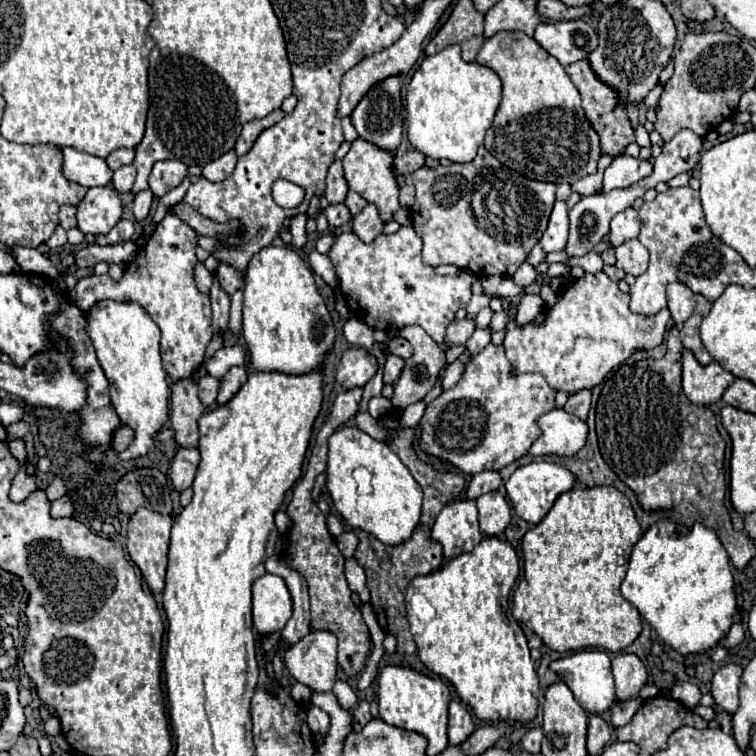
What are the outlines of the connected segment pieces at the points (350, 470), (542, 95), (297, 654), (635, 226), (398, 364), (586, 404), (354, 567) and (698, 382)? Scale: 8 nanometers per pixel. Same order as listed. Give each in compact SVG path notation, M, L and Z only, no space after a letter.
M344 426L328 438L326 488L334 508L352 528L366 530L384 544L408 540L420 520L422 488L410 470L386 442L368 436L356 426Z
M504 30L484 42L476 62L492 68L504 88L496 118L484 140L492 156L532 180L552 184L572 184L596 172L602 156L598 134L584 116L578 88L554 56L524 32Z
M310 630L284 652L288 672L314 692L328 692L336 680L338 640L328 630Z
M626 208L624 212L616 214L610 222L610 232L604 240L608 240L612 246L622 244L624 240L638 238L640 234L640 216L634 208Z
M390 354L386 358L386 366L384 366L384 382L386 384L394 384L398 380L402 368L404 368L404 360L398 358L398 356L394 356L394 354Z
M580 390L580 392L574 392L568 402L564 404L564 410L566 412L572 412L574 416L578 416L580 420L586 420L588 416L588 410L590 410L590 396L592 396L592 390Z
M346 558L344 574L346 574L346 580L348 580L350 590L356 592L362 602L368 602L368 600L370 600L370 592L368 592L368 588L366 588L366 574L364 574L364 568L362 568L354 558Z
M690 350L682 352L682 390L694 404L708 406L718 402L732 380L734 376L718 362L702 366Z

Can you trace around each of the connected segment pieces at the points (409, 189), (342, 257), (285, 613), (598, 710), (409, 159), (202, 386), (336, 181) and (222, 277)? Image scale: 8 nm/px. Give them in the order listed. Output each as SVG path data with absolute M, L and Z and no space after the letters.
M404 184L400 188L400 206L402 208L410 208L414 204L414 186L412 184Z
M412 224L402 226L394 234L380 234L370 244L364 244L354 232L342 232L342 234L338 234L338 240L332 246L332 250L328 252L328 256L336 268L340 290L346 298L346 304L358 320L364 320L370 328L392 330L392 332L396 332L404 326L418 324L420 328L424 328L428 332L428 336L438 346L448 348L448 344L444 344L446 342L446 328L456 318L458 308L468 304L468 300L472 296L470 284L476 280L476 276L472 276L470 272L462 272L462 276L458 276L458 278L438 276L432 266L422 262L422 240L416 234L416 230L412 228Z
M264 574L252 584L252 616L260 634L282 630L292 616L292 598L280 576Z
M580 650L580 652L574 652L574 654L566 656L566 658L560 658L560 660L552 662L550 668L566 682L566 686L572 690L572 694L576 696L580 706L584 710L592 712L592 714L602 714L616 700L610 658L602 650Z
M410 150L404 156L394 156L394 170L396 170L396 174L404 174L406 176L406 174L422 168L424 160L426 160L426 156L422 152Z
M214 376L200 378L200 382L198 382L198 396L200 396L204 406L212 406L216 402L218 390L220 390L220 380L218 378L214 378Z
M336 160L332 164L332 168L328 170L328 178L326 178L326 198L330 204L338 204L346 198L348 192L348 184L344 178L344 170L342 170L342 160Z
M220 264L218 270L216 270L216 280L218 280L220 288L228 294L232 294L232 292L236 292L238 288L244 286L242 278L244 278L242 272L236 272L236 268L228 268L226 264Z

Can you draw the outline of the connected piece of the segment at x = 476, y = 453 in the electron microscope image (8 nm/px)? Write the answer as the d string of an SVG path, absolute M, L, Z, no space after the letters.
M488 344L484 350L474 354L466 362L466 370L454 388L444 390L434 398L420 420L420 446L456 468L464 474L478 474L482 470L500 470L510 462L524 456L534 440L542 434L536 420L554 408L556 390L548 386L542 374L514 374L514 366L508 362L504 348Z

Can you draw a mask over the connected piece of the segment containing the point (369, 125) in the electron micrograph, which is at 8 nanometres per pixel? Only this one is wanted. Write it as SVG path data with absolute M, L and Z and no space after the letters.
M390 76L382 82L378 82L362 100L360 104L354 108L352 112L352 122L358 130L358 136L374 142L376 146L380 146L382 150L394 152L400 146L402 140L402 102L400 102L400 86L402 86L402 78L400 76Z

